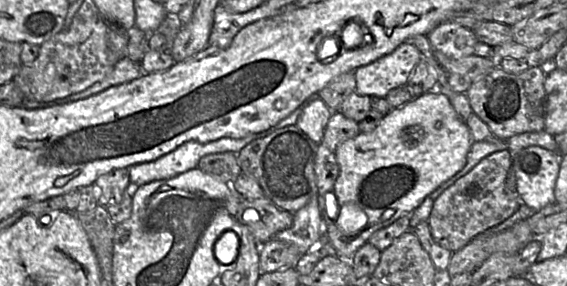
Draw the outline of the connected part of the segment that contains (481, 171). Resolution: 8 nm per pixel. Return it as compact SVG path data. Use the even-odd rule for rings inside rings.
M507 149L492 153L434 201L428 223L432 237L439 245L454 253L478 234L501 224L518 210L522 203L519 194L510 192L506 187L511 166L512 155Z

